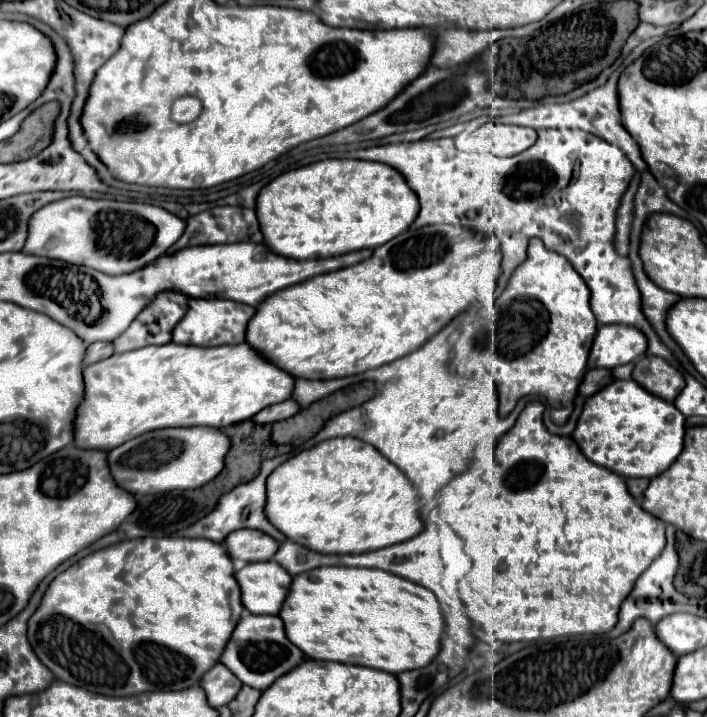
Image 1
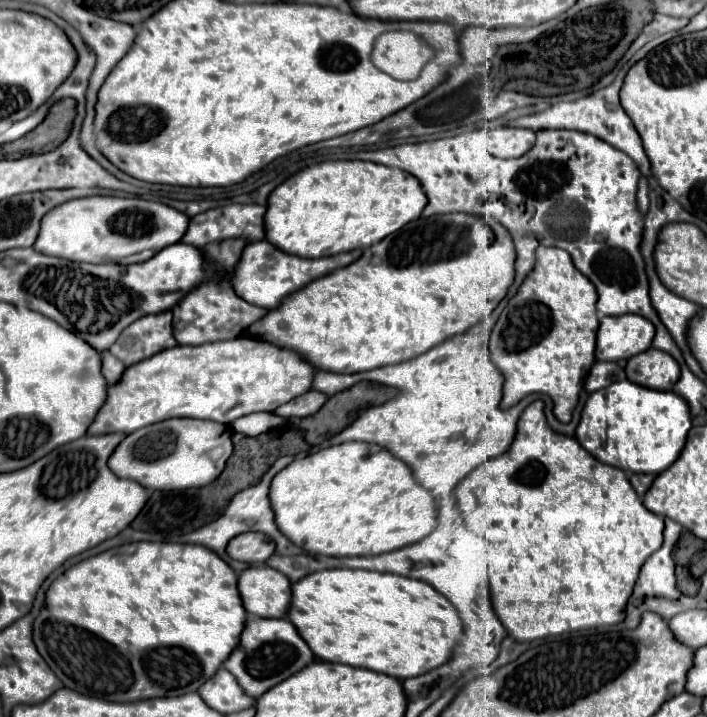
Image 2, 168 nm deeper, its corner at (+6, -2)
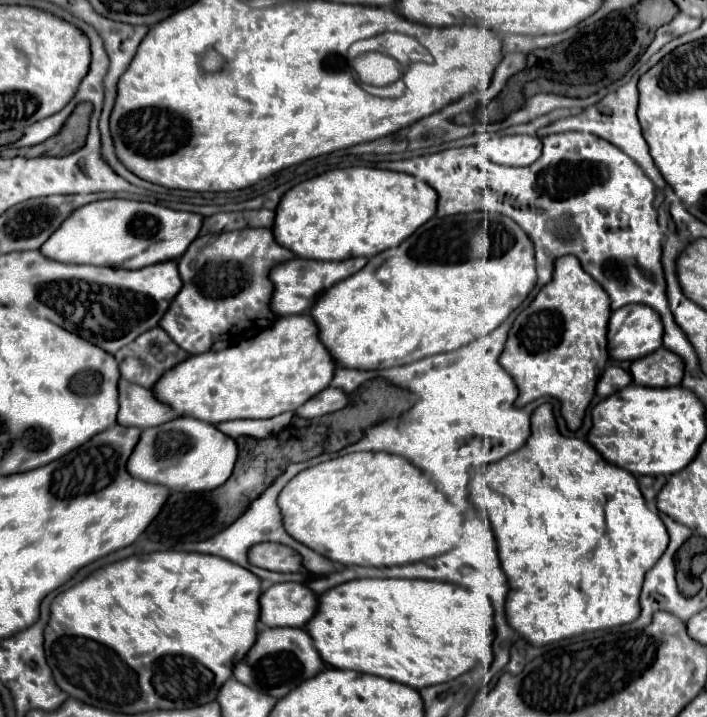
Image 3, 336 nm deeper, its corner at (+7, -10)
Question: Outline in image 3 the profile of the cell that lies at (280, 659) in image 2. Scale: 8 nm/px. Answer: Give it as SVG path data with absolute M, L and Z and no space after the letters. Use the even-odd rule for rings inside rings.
M261 628L255 646L249 650L249 654L235 666L235 678L249 688L269 694L273 698L283 698L293 688L297 688L301 682L313 678L325 668L325 662L321 660L319 652L315 650L313 638L305 630L277 630L277 628Z

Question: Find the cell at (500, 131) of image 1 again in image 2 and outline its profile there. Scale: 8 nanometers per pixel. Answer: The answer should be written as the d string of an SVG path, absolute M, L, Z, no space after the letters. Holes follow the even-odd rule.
M492 128L492 140L496 158L518 158L534 146L536 134L526 128Z

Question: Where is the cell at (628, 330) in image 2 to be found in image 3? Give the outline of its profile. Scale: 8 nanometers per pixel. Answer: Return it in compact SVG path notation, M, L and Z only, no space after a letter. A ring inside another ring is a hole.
M627 304L611 314L609 356L615 360L637 360L663 344L661 316L647 304Z

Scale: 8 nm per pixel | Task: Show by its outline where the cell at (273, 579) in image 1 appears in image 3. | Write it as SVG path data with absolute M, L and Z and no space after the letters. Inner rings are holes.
M275 584L261 596L261 622L271 628L305 628L317 614L319 596L305 584Z

